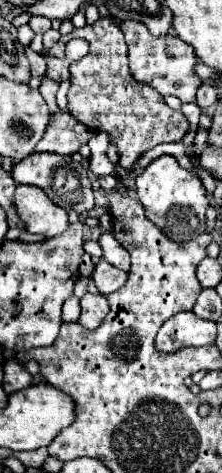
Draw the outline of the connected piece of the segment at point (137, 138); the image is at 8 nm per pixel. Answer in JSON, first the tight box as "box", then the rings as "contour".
{"box":[51,18,189,172],"contour":[[[99,18],[95,24],[85,28],[75,28],[71,34],[63,36],[51,50],[51,56],[63,58],[65,44],[73,38],[83,38],[89,42],[89,54],[77,62],[71,62],[71,88],[69,88],[69,108],[71,114],[89,126],[91,130],[105,130],[111,134],[111,142],[119,148],[119,164],[131,172],[135,160],[161,142],[179,142],[189,132],[189,122],[181,110],[171,110],[163,96],[147,84],[135,82],[129,72],[127,44],[119,24],[113,18]]]}

